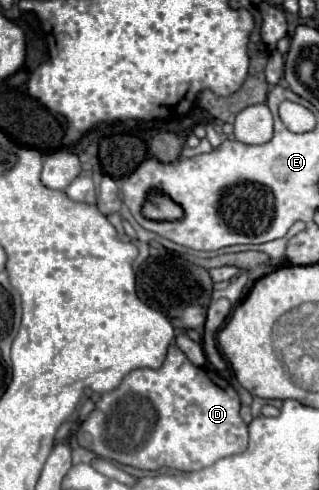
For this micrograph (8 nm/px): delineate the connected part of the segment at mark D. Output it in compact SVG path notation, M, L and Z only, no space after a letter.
M176 344L168 346L166 360L160 368L138 368L132 370L118 388L106 392L96 402L96 408L82 422L76 432L76 442L92 450L98 458L114 460L138 470L202 470L212 466L216 460L232 454L240 454L248 446L248 426L240 418L240 396L238 392L220 378L214 370L194 366Z

